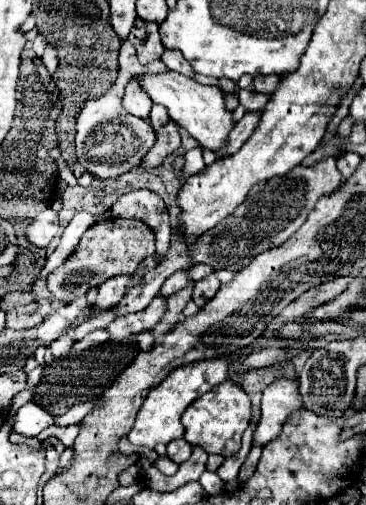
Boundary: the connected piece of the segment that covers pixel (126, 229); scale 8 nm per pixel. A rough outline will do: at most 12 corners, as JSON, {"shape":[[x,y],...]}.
{"shape":[[105,219],[47,277],[69,303],[155,253],[137,219]]}

